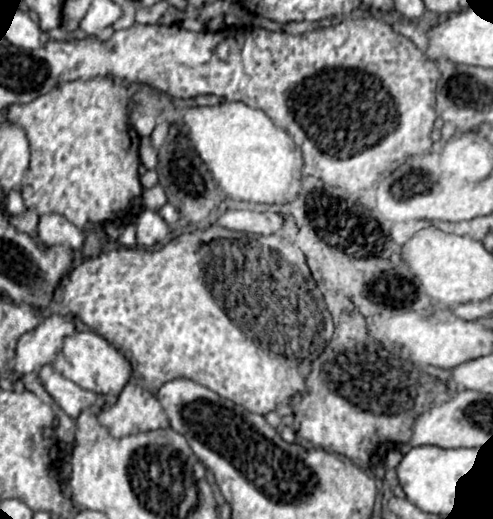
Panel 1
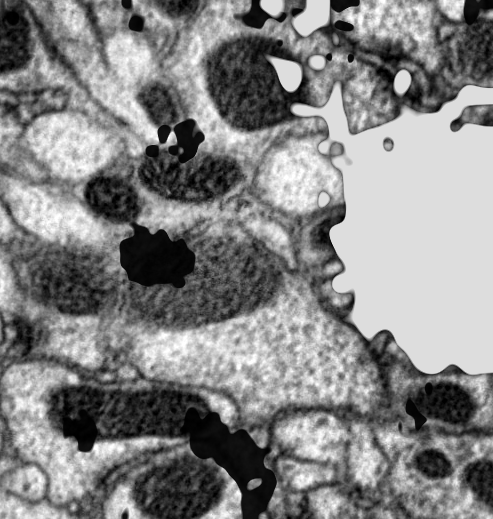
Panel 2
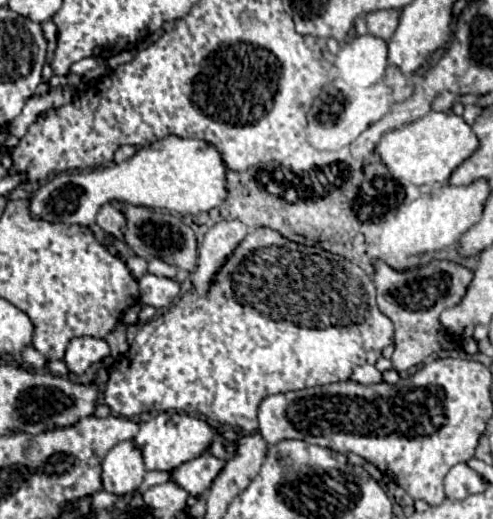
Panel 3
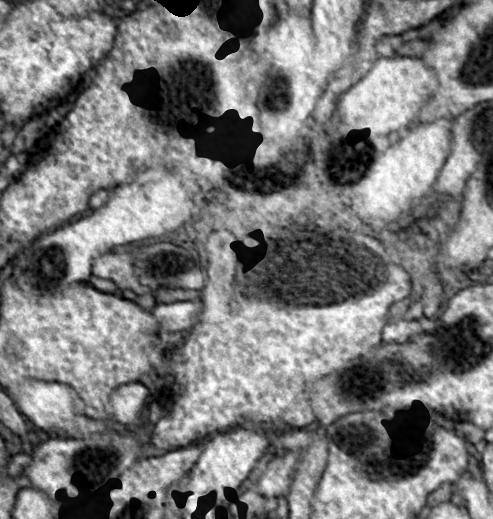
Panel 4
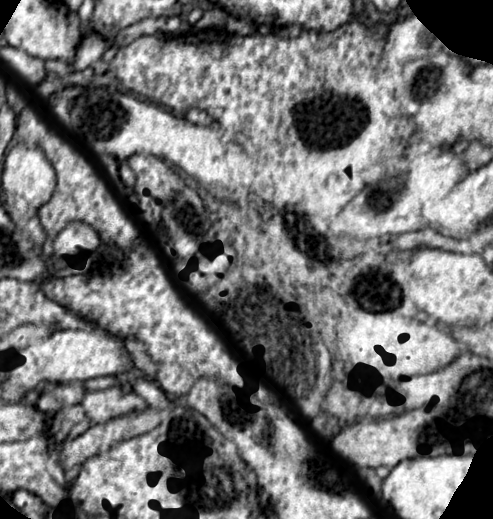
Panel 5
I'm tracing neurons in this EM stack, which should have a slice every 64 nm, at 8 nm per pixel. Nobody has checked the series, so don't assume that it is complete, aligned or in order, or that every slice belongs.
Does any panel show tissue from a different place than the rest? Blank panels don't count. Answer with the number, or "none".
none

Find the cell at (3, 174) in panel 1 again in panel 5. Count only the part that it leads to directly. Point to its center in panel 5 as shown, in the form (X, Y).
(28, 183)

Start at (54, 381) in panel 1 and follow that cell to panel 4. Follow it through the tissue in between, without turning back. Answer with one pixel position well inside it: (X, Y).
(275, 482)

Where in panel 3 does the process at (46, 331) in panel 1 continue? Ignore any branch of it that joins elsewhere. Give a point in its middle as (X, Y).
(124, 469)

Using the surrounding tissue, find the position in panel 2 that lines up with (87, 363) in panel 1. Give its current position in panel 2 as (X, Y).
(313, 437)

